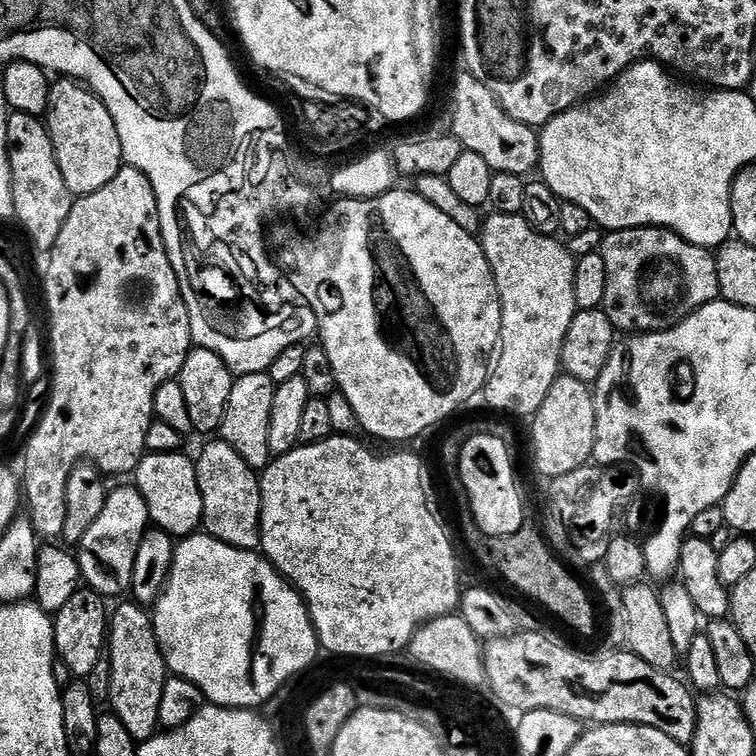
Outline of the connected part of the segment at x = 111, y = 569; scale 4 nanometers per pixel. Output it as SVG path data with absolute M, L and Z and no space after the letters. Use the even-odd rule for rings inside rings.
M135 486L113 487L106 498L106 506L102 506L102 514L98 514L98 518L86 530L75 553L83 583L105 598L127 593L132 586L138 546L149 528L148 507L138 489Z

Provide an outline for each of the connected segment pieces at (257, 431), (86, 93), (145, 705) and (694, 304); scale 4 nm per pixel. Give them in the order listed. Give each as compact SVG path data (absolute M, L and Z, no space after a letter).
M267 371L237 375L232 381L230 402L226 402L226 414L222 414L218 429L219 439L234 446L242 462L257 470L267 468L274 459L270 450L270 410L274 407L276 386Z
M67 78L57 81L50 90L46 123L54 142L58 170L62 170L62 178L66 178L66 186L72 191L73 197L89 196L102 190L106 182L119 174L124 164L118 126L114 126L110 110L106 110L106 106L89 90L87 84Z
M129 602L111 609L106 641L106 668L107 664L111 711L138 742L151 740L160 728L158 706L162 702L162 686L168 681L170 673L149 609L145 605Z
M654 227L609 231L599 252L606 262L606 298L602 310L621 333L662 332L720 296L715 255L709 249L699 248L697 244L683 240L677 232Z

